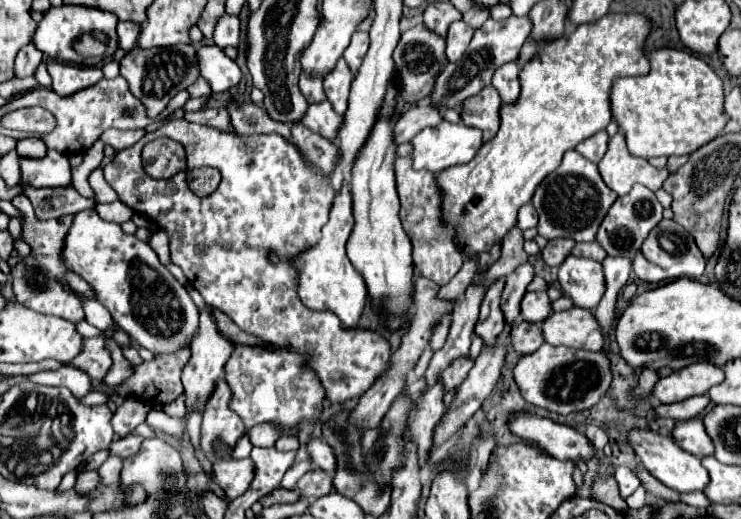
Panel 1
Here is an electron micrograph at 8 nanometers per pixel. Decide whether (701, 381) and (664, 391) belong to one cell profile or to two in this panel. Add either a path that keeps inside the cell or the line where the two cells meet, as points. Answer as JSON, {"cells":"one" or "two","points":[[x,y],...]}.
{"cells":"one","points":[[683,380]]}

